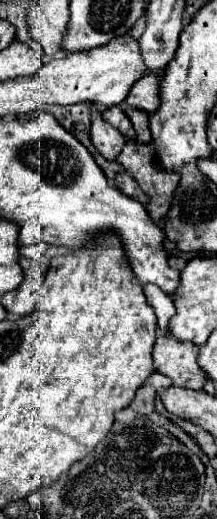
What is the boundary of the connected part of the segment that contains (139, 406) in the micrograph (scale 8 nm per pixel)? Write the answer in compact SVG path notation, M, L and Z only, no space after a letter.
M144 383L138 391L134 401L130 403L130 409L138 415L150 415L154 413L154 399L156 399L156 389L148 383Z

